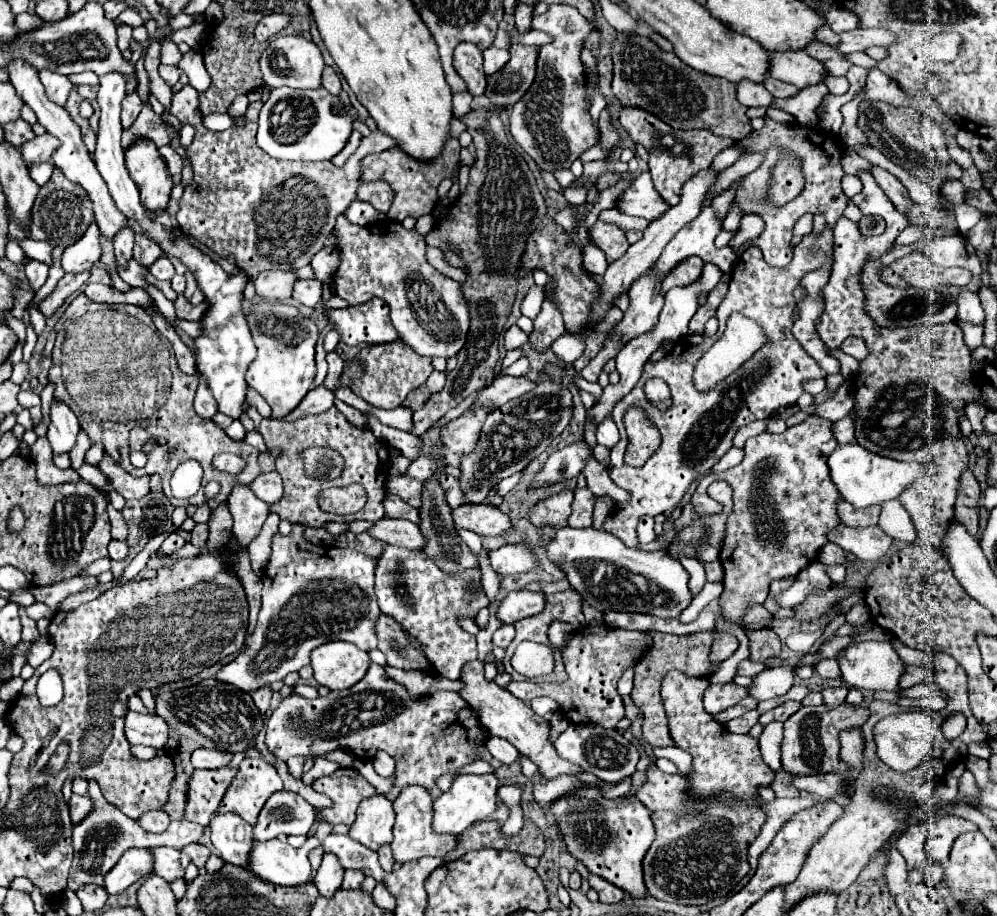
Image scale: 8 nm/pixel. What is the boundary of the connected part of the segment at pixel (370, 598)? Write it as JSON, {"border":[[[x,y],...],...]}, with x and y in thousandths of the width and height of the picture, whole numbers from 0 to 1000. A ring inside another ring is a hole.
{"border":[[[303,575],[293,578],[289,586],[281,582],[275,584],[273,591],[273,608],[269,619],[265,621],[265,643],[263,643],[263,663],[259,669],[257,687],[247,695],[247,711],[241,713],[235,722],[225,726],[215,741],[223,746],[231,746],[241,750],[247,757],[257,754],[259,750],[271,748],[275,743],[283,743],[289,735],[303,730],[309,726],[309,715],[323,702],[329,700],[351,700],[363,711],[377,709],[379,698],[375,691],[375,680],[381,671],[377,663],[375,650],[375,623],[377,610],[355,599],[335,599],[335,597],[321,597],[313,595],[303,586]]]}

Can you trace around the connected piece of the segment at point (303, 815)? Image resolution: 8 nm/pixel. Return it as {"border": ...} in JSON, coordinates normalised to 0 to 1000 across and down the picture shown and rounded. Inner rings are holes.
{"border":[[[279,864],[263,881],[255,912],[259,918],[271,918],[279,912],[307,912],[315,892],[315,881],[299,866]]]}

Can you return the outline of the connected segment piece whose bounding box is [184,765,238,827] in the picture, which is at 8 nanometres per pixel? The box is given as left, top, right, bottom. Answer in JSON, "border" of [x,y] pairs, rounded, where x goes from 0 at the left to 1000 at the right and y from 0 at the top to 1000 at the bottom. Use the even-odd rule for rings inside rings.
{"border":[[[231,835],[223,840],[213,840],[213,842],[199,840],[191,850],[185,894],[209,903],[213,890],[217,888],[237,844],[239,844],[239,837],[231,837]]]}

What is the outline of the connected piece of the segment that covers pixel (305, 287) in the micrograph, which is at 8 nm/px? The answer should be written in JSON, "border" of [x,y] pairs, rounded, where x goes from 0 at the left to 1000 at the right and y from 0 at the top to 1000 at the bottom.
{"border":[[[301,307],[295,313],[295,326],[307,335],[317,335],[323,329],[323,309],[321,307]]]}

